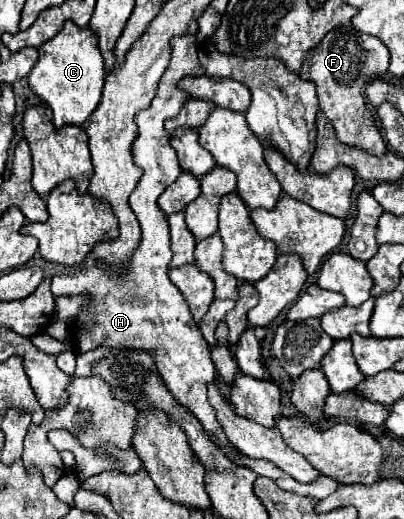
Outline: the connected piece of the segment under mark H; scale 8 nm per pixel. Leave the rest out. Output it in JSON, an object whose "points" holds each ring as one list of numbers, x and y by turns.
{"points":[[193,35,175,37,171,41,171,47,173,47,171,61,161,77,157,93,151,105,139,111,135,119,137,139,133,141,133,163,137,163,137,167,143,169,143,175,129,197,129,205,141,223,141,245,133,255,131,261,133,267,125,273,125,277,115,279,113,275,107,275,107,271,103,271,97,263,93,263,91,267,83,267,75,275,53,277,51,291,55,297,73,297,73,295,89,297,89,303,81,309,71,329,73,343,77,347,75,355,87,353,101,345,105,347,127,345,135,349,155,351,157,369,169,393,201,421,203,429,209,435,213,435,221,443,221,447,229,447,231,455,227,457,231,461,237,461,241,453,225,439,225,429,221,427,221,423,217,423,215,411,207,401,207,387,209,383,217,381,217,371,211,361,209,345,205,343,197,323,193,321,193,315,185,299,181,297,179,289,167,277,169,263,171,263,169,225,167,225,167,217,157,207,157,199,167,189,167,185,179,177,181,167,177,161,177,153,169,143,169,135,163,129,163,123,167,119,177,117,177,113,181,111,187,99,187,93,183,93,177,87,177,83,185,75,191,77,203,75,203,67,199,65,197,59,197,47]]}

